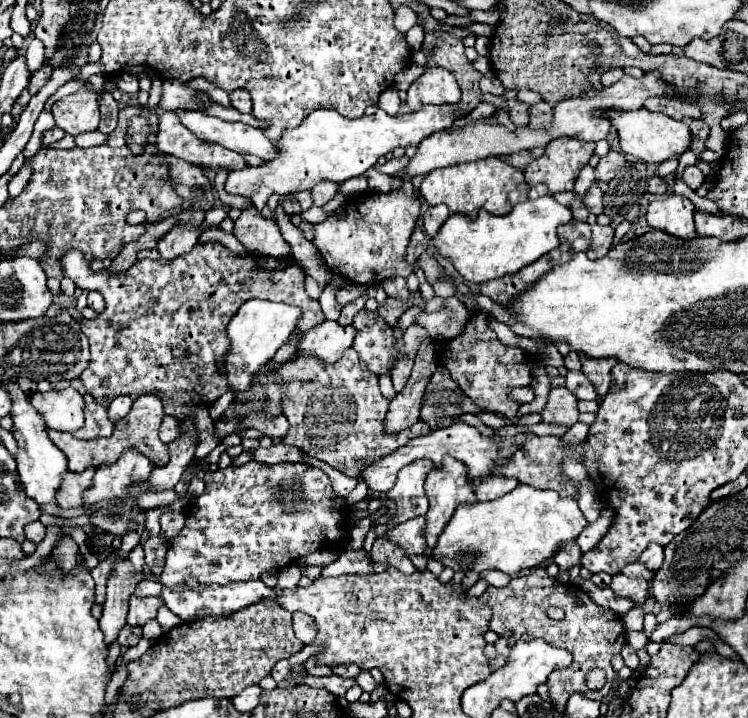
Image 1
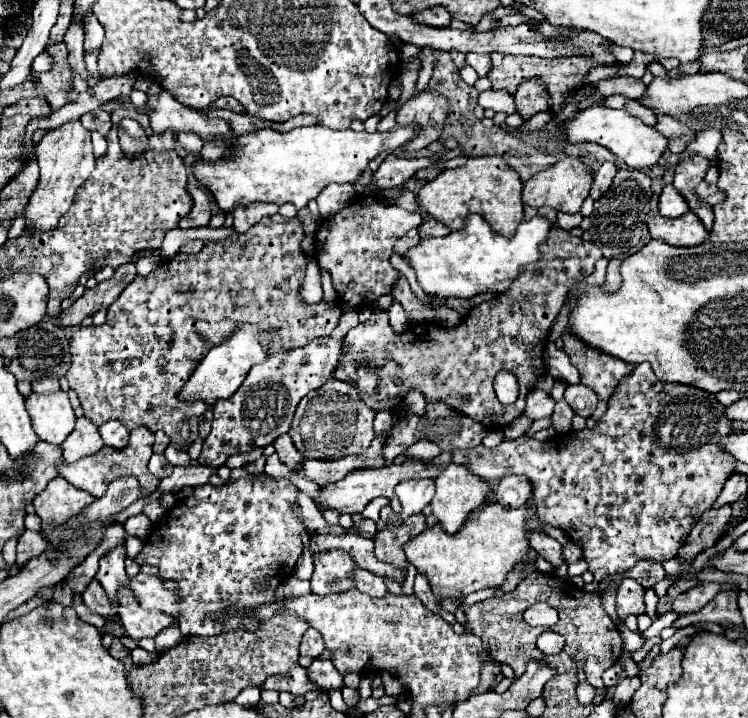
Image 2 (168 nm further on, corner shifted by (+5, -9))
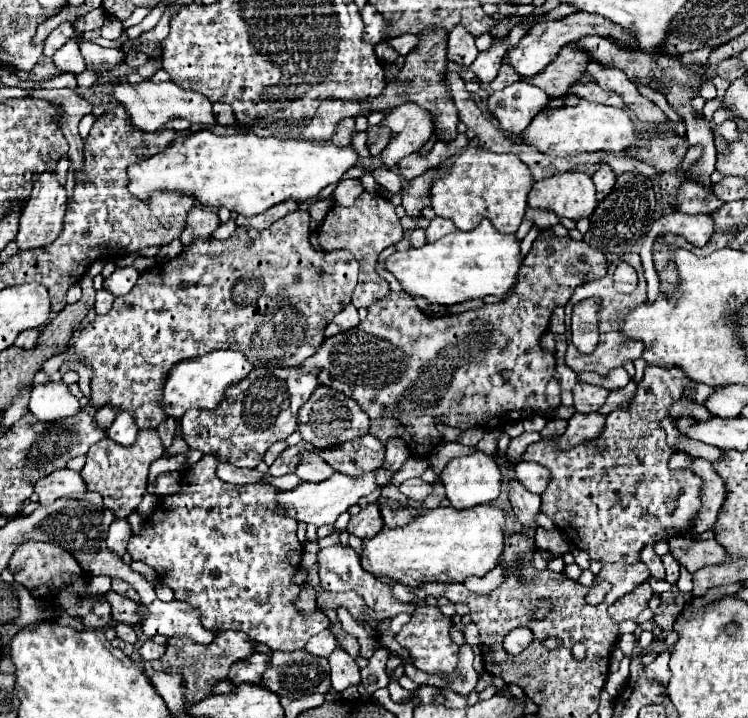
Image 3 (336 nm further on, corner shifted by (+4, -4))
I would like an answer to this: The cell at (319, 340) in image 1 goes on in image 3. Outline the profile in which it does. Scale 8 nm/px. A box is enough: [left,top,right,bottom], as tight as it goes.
[182,366,318,468]

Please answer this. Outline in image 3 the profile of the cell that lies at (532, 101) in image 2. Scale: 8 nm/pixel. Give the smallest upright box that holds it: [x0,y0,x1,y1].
[522,44,590,98]

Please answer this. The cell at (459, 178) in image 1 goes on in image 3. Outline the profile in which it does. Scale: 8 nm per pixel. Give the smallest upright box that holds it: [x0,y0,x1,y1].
[430,146,534,234]

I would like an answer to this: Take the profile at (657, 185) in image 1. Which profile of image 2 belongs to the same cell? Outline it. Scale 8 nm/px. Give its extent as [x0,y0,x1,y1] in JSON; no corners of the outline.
[659,185,689,217]

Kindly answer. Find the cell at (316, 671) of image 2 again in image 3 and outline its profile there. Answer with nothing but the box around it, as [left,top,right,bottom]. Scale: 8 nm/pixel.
[264,650,330,698]

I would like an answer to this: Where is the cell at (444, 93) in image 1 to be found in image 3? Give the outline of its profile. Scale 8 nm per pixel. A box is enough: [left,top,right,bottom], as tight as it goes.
[382,102,434,166]

